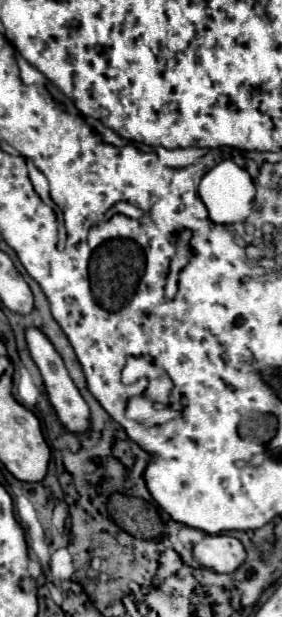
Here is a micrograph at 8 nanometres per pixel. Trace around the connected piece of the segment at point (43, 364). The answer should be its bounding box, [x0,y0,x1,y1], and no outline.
[25,328,89,432]

